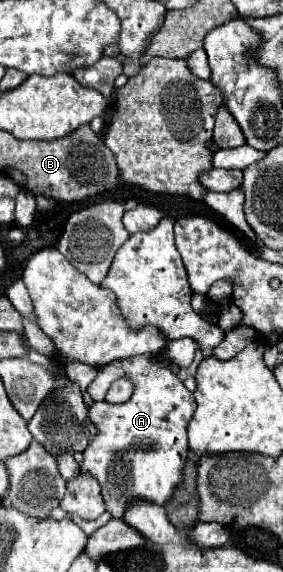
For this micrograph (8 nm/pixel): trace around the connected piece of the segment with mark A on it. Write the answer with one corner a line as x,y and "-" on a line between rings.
180,338
172,340
162,356
158,360
146,360
146,356
136,356
136,360
126,360
126,364
116,364
116,368
132,368
132,380
136,380
134,394
124,404
108,404
108,402
92,402
88,406
88,418
98,428
98,434
94,440
86,446
82,452
80,468
82,472
94,476
100,482
102,498
106,504
106,512
112,514
112,518
124,518
124,512
130,504
142,500
156,506
166,506
172,500
174,490
182,484
182,472
188,458
188,438
186,438
186,426
192,418
196,404
192,392
186,390
186,386
178,380
176,374
170,372
170,364
188,366
186,356
194,356
198,350
198,342
192,338

